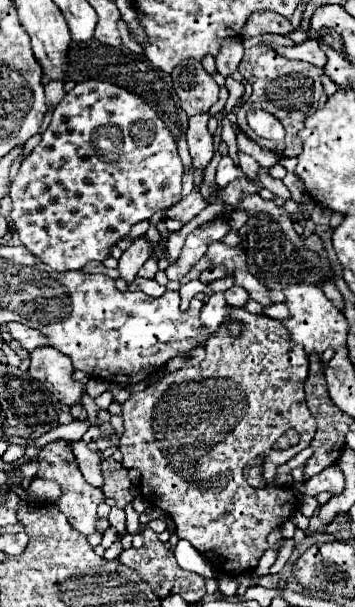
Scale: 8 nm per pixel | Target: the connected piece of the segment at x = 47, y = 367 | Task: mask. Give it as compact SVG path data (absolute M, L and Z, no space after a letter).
M42 348L34 350L30 362L30 374L40 380L62 404L74 406L80 404L86 386L72 378L72 362L68 356L58 352L56 348Z

